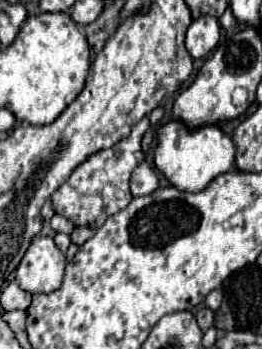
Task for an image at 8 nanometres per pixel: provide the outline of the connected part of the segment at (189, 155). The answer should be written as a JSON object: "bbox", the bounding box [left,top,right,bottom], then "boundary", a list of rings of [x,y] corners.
{"bbox":[153,122,235,192],"boundary":[[[167,122],[159,130],[159,144],[155,148],[153,162],[163,176],[179,190],[199,192],[215,176],[225,174],[235,164],[235,144],[219,126],[203,126],[199,130],[187,130],[181,122]]]}

